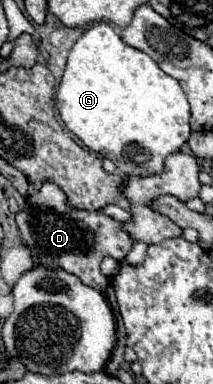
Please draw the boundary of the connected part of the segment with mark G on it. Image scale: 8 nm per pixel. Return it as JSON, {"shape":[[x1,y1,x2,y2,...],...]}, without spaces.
{"shape":[[97,23,89,27,71,47,63,79,57,89,55,105,65,127,77,135,91,151,101,153,113,161,125,175,147,177,161,173,165,157,179,151,191,133,189,103,181,85,171,75,163,73,147,53,123,43,123,39,113,31,109,23]]}

